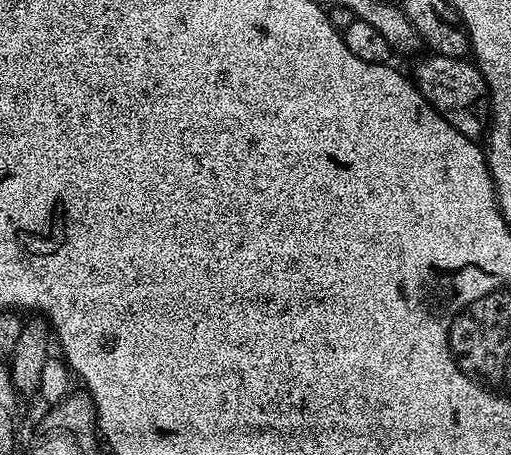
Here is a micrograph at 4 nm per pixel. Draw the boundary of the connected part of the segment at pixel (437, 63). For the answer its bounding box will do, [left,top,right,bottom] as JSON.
[411,52,490,140]

